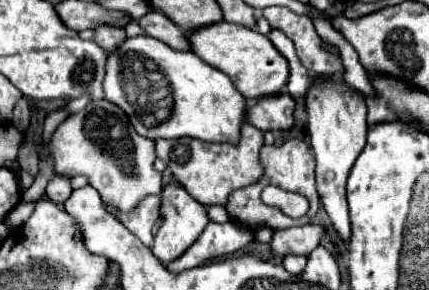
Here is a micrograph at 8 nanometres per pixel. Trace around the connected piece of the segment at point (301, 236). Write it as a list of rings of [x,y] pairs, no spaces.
[[[317,224],[277,230],[271,242],[271,254],[277,258],[285,258],[289,254],[307,256],[319,244],[321,234],[323,234],[323,228]]]

